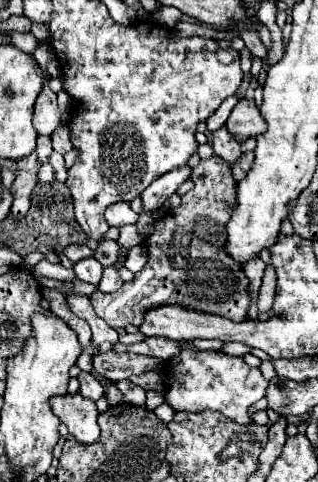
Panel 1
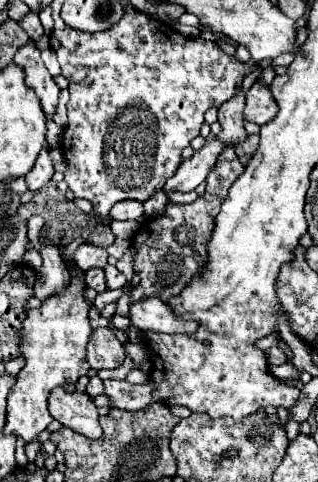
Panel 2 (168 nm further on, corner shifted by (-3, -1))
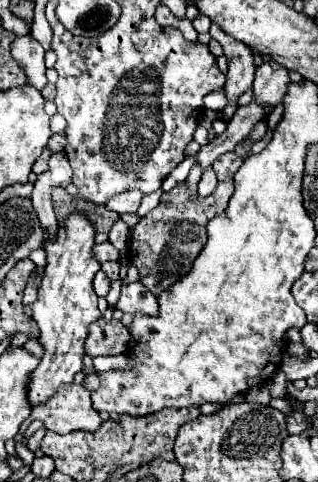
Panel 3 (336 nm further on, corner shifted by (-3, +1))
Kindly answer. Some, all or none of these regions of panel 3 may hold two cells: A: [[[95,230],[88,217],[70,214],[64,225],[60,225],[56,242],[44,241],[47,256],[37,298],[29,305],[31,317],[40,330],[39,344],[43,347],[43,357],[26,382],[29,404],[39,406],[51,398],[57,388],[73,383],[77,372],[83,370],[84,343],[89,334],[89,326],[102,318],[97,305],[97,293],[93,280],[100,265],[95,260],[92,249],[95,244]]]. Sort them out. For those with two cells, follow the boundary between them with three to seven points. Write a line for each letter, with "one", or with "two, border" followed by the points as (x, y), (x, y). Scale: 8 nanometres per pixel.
A: one

